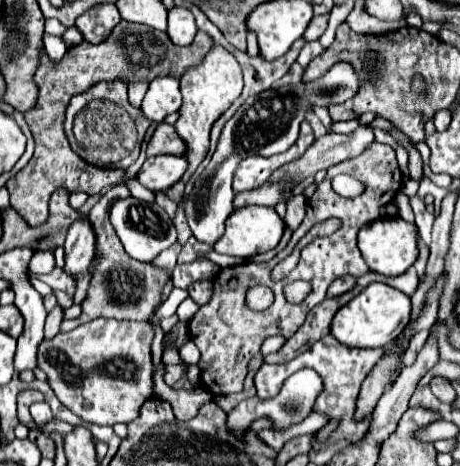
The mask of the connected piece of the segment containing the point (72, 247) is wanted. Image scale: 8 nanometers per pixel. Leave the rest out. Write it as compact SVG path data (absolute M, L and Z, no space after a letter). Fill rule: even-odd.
M79 218L71 224L65 240L65 272L77 280L75 304L85 300L89 288L89 264L95 258L95 232L89 218Z

